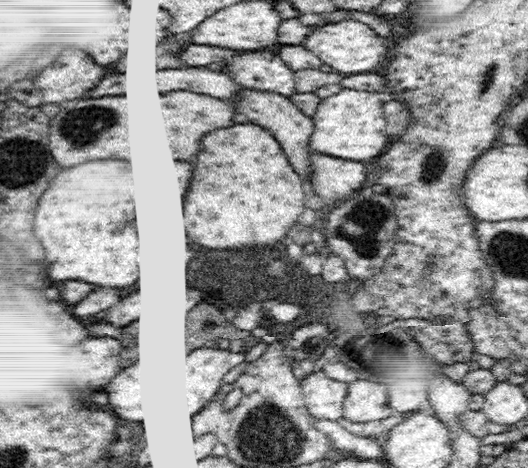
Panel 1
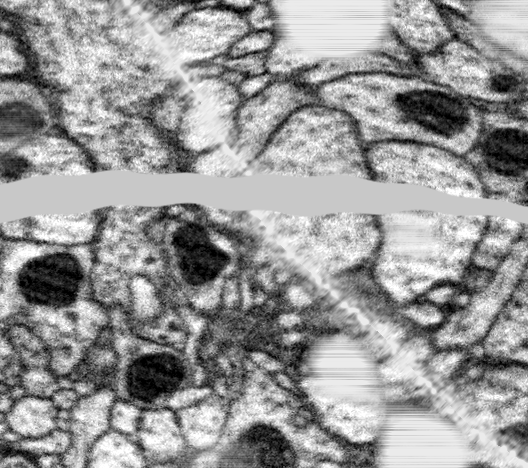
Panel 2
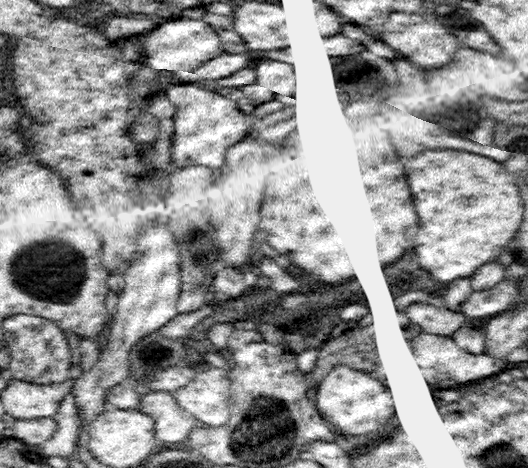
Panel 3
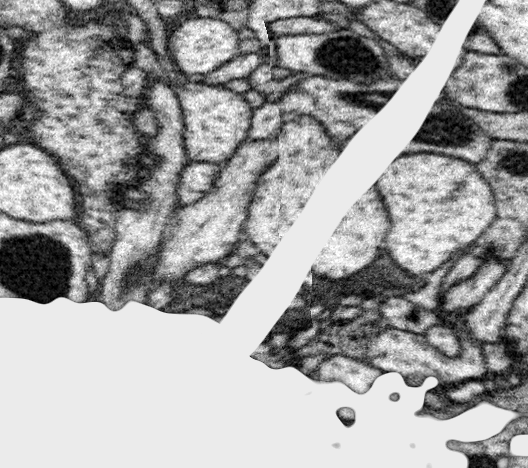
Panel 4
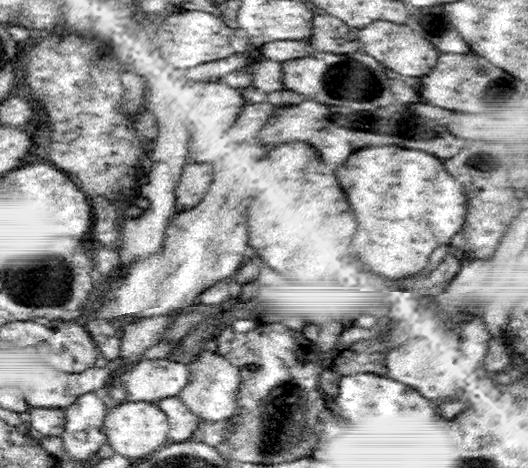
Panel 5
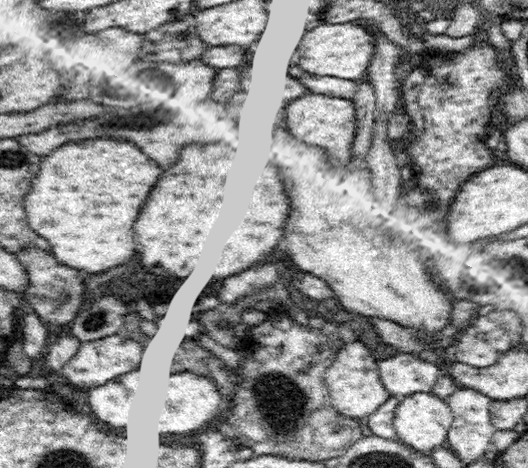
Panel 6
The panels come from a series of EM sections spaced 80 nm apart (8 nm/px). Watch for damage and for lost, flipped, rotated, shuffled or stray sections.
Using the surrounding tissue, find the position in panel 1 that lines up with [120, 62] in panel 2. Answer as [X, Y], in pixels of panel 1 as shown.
[444, 67]

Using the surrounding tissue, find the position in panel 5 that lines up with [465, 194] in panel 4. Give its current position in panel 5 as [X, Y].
[435, 193]

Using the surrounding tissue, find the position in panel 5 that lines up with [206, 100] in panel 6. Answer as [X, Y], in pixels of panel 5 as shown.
[296, 91]

